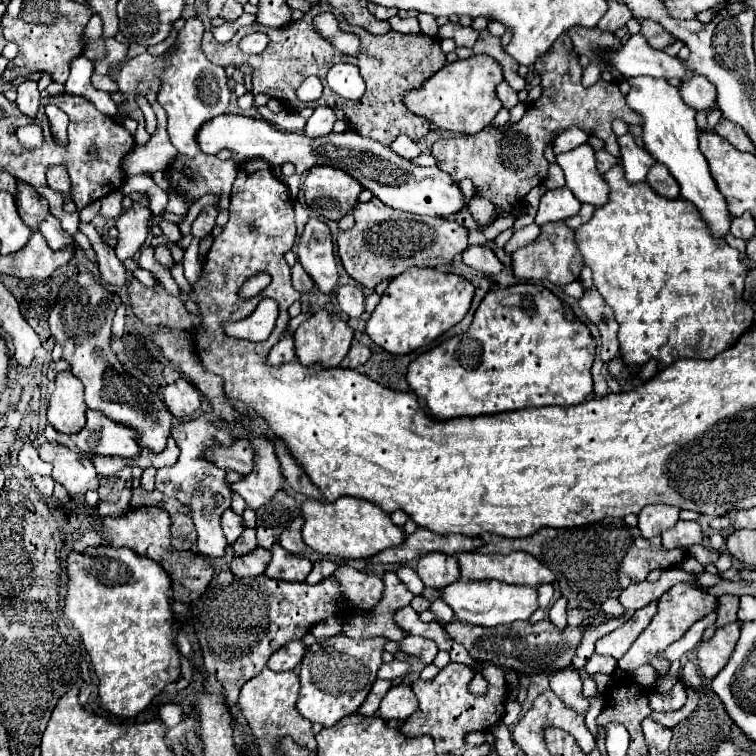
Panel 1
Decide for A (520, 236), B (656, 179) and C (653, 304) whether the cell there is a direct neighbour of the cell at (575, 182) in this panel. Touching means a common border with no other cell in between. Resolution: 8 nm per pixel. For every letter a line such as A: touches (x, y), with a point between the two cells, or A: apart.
A: apart
B: apart
C: touches (608, 193)

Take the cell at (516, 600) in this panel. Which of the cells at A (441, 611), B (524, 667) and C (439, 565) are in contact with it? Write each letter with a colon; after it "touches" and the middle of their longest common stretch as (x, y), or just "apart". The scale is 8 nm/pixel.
A: touches (448, 605)
B: touches (489, 626)
C: touches (449, 584)

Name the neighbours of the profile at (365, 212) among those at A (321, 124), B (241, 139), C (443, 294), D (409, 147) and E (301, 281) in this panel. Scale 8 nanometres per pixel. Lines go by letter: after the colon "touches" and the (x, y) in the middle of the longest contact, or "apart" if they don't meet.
A: apart
B: touches (410, 211)
C: touches (412, 267)
D: apart
E: apart

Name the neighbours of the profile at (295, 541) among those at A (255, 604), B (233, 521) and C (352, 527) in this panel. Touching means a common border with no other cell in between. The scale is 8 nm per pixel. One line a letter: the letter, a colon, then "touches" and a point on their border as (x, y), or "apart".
A: apart
B: apart
C: touches (301, 530)

